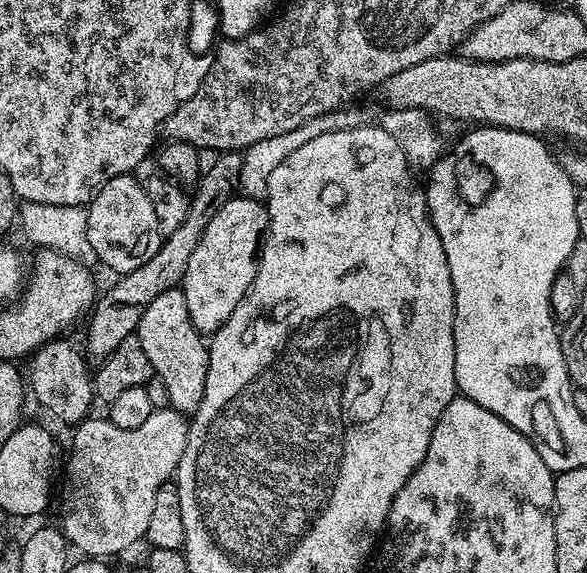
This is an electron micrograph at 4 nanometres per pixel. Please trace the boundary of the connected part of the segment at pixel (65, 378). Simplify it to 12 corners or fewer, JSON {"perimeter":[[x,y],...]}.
{"perimeter":[[66,340],[29,359],[32,398],[77,424],[96,402],[88,358]]}

